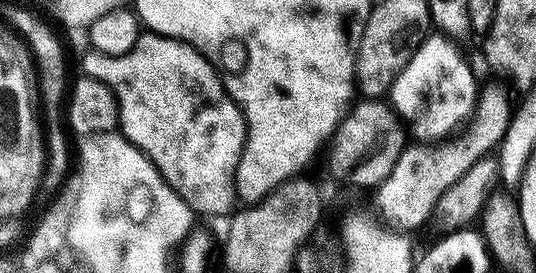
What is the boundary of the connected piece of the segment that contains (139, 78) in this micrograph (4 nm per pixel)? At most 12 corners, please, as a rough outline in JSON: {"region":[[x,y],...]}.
{"region":[[88,50],[119,131],[193,213],[237,207],[244,113],[205,53]]}

